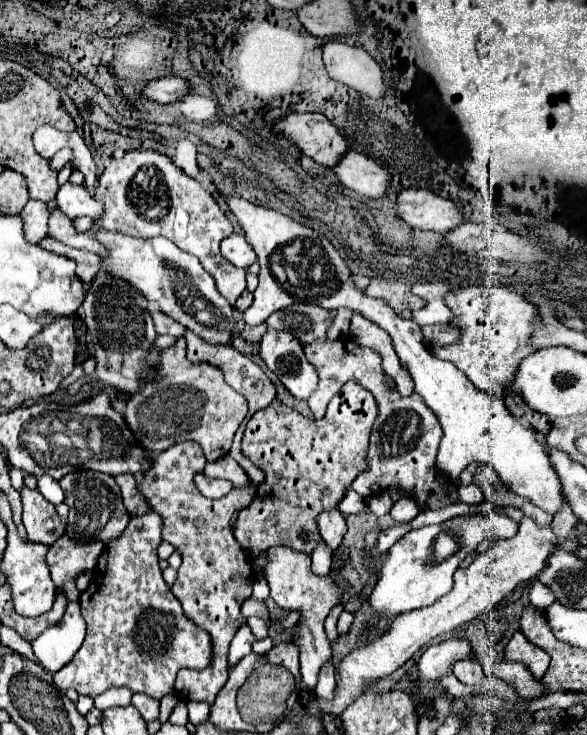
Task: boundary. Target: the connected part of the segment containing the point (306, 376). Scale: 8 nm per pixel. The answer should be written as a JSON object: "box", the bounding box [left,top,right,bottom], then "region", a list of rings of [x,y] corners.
{"box":[258,331,316,399],"region":[[[268,331],[260,341],[258,355],[296,399],[308,399],[316,389],[316,369],[304,357],[302,343],[290,333]]]}

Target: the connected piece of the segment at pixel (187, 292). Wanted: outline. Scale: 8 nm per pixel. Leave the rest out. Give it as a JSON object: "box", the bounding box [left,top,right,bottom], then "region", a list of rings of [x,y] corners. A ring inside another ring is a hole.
{"box":[96,231,234,345],"region":[[[96,231],[96,239],[102,241],[110,249],[110,257],[104,261],[104,269],[114,277],[120,277],[134,285],[146,299],[160,301],[160,309],[168,313],[172,319],[182,323],[186,329],[192,329],[196,335],[204,337],[208,343],[230,345],[232,329],[234,329],[234,309],[220,297],[212,277],[204,271],[198,257],[178,249],[172,241],[164,237],[154,239],[134,239],[120,233]],[[208,309],[218,319],[212,325],[200,323],[196,319],[196,311]]]}

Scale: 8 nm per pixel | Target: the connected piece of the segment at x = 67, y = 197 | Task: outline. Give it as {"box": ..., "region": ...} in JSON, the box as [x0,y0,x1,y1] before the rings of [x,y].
{"box":[56,181,102,219],"region":[[[66,181],[56,195],[58,207],[62,213],[66,213],[68,217],[80,217],[80,215],[90,215],[92,219],[100,217],[102,213],[102,205],[90,197],[88,189],[84,189],[84,185],[74,185],[70,181]]]}

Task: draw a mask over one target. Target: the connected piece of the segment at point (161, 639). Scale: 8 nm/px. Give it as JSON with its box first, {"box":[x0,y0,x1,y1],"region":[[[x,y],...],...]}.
{"box":[54,511,212,699],"region":[[[154,511],[144,517],[134,517],[118,539],[106,543],[94,569],[94,579],[90,581],[88,589],[80,595],[82,617],[88,625],[86,639],[78,649],[78,653],[74,655],[74,659],[54,673],[54,685],[58,687],[60,693],[76,689],[80,695],[96,697],[110,687],[128,687],[134,693],[148,693],[152,697],[162,699],[174,693],[174,681],[180,669],[204,669],[210,665],[212,659],[210,635],[184,615],[180,601],[174,597],[172,589],[164,583],[156,553],[160,543],[162,543],[162,517]]]}

